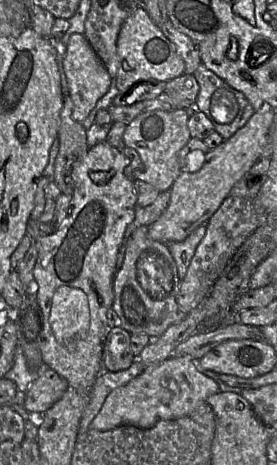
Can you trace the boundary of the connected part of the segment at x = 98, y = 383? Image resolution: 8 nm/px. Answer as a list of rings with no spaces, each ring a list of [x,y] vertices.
[[[135,359],[132,365],[125,370],[117,372],[103,371],[97,376],[89,403],[85,407],[80,421],[77,438],[90,429],[92,420],[100,411],[108,394],[137,377],[144,368],[143,364]]]

